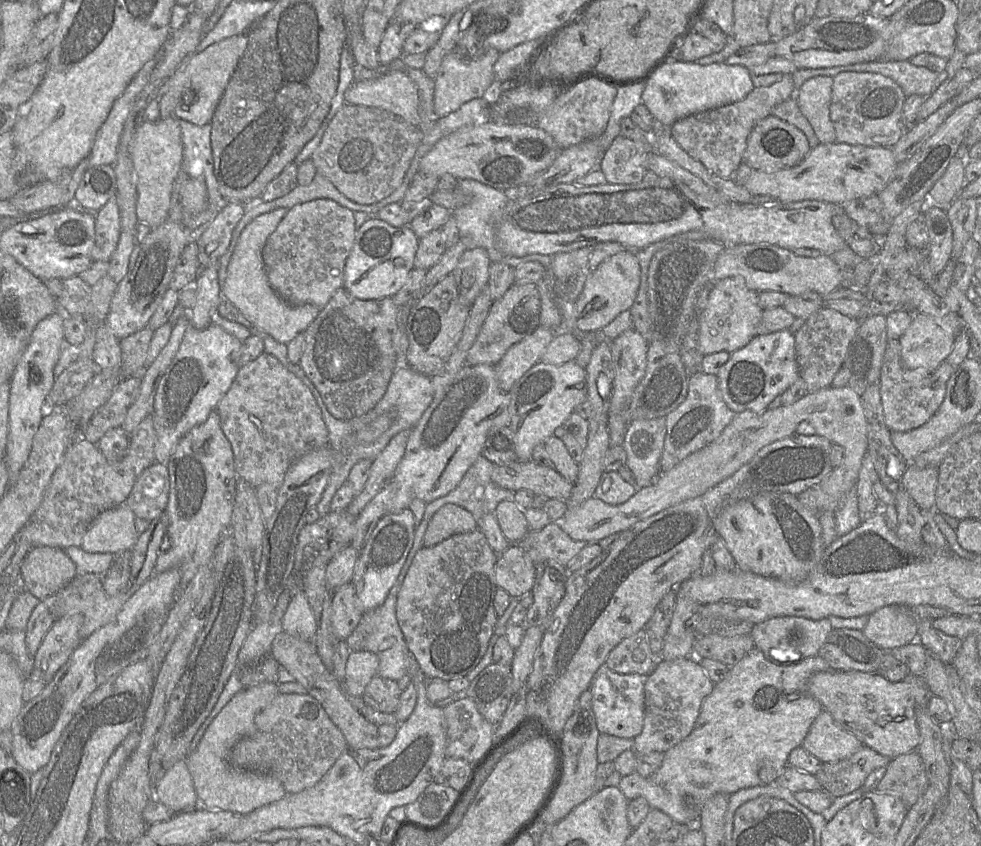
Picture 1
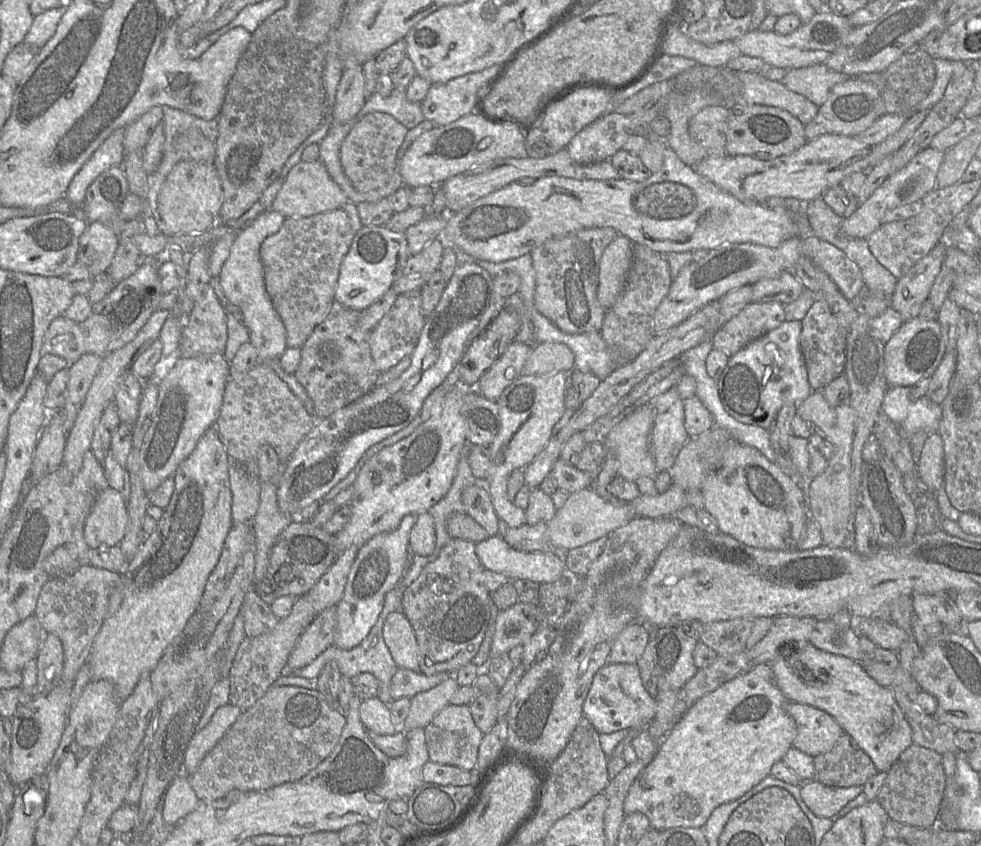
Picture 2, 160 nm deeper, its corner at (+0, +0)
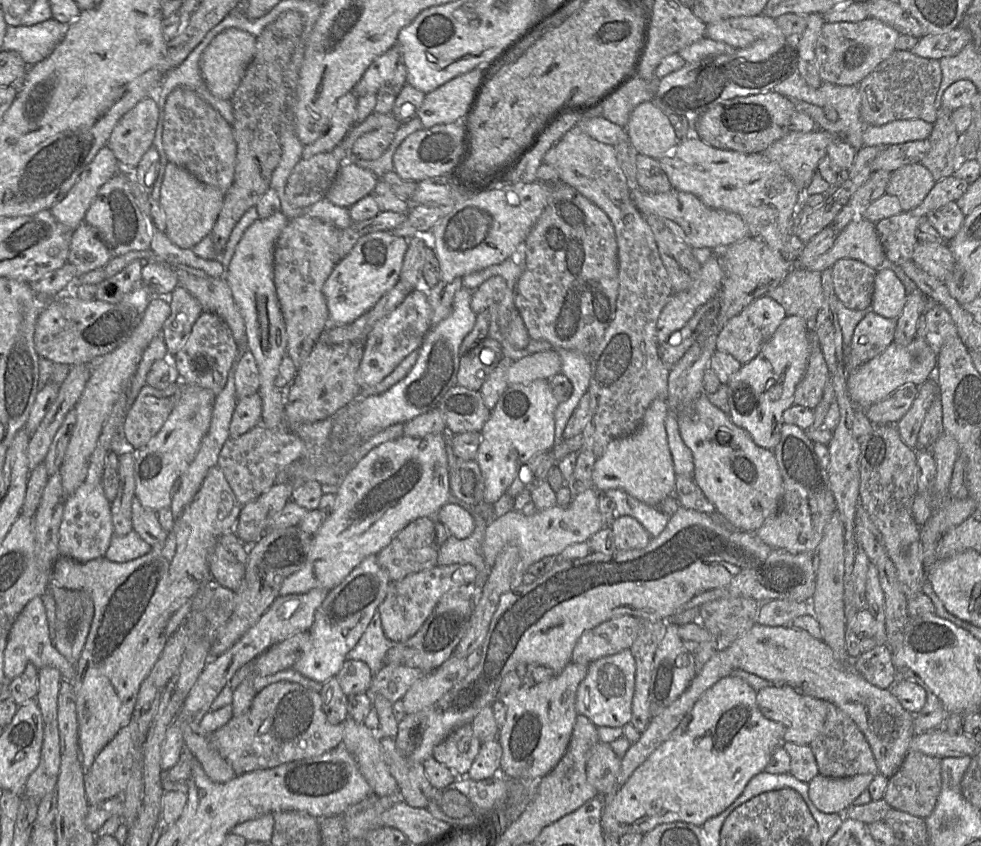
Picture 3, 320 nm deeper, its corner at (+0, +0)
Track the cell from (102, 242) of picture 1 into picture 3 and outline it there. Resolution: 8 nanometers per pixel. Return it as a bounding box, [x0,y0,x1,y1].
[68,221,113,277]

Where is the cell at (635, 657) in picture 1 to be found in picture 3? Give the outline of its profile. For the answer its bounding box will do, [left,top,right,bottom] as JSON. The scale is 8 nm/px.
[571,615,639,665]

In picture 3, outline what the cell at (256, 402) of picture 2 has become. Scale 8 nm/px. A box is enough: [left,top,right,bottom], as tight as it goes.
[229,392,262,438]

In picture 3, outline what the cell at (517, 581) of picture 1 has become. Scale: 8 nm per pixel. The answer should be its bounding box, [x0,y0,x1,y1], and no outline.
[378,564,477,643]

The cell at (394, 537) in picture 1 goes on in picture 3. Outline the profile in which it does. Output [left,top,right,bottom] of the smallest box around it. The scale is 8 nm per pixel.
[292,555,390,684]

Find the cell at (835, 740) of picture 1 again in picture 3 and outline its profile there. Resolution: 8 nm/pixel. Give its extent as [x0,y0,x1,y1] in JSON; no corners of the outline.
[756,685,826,745]

